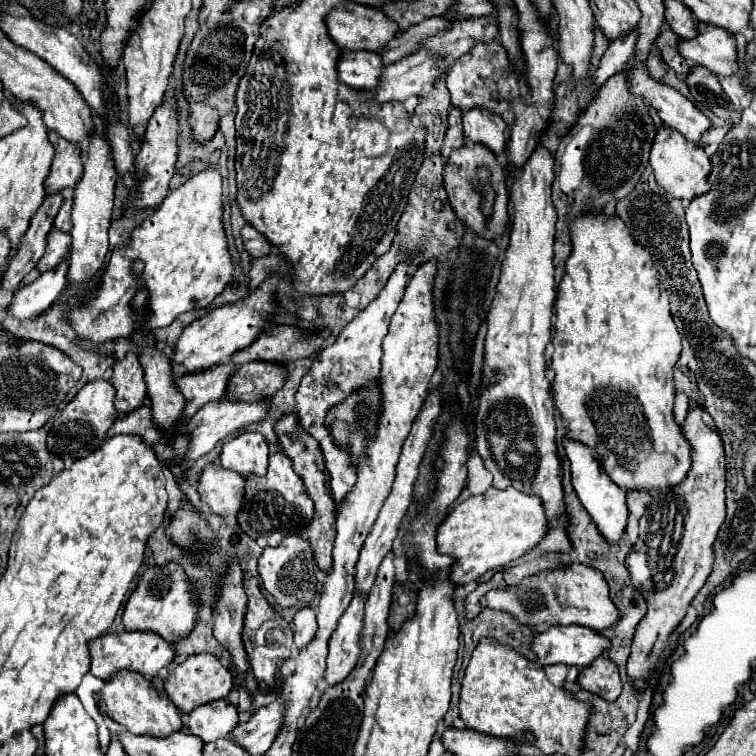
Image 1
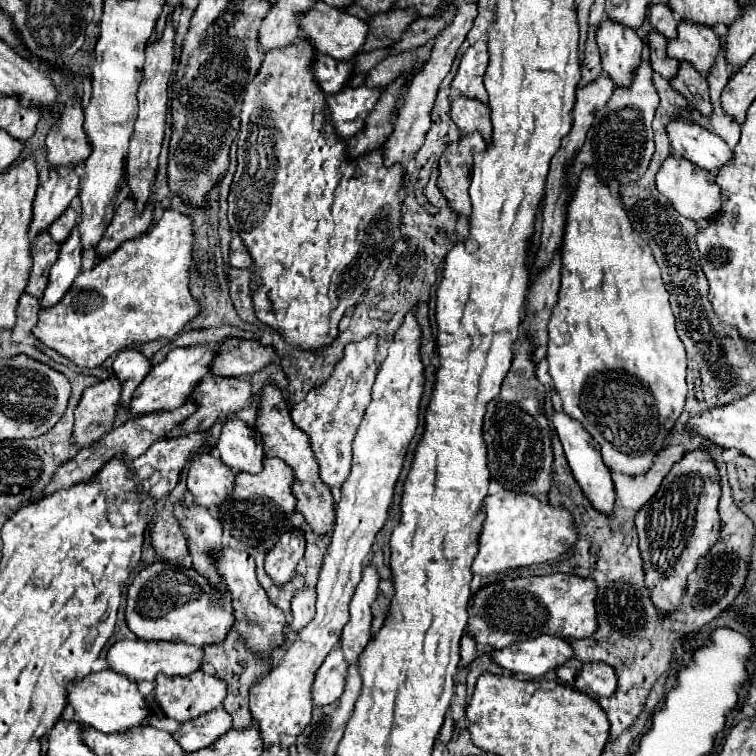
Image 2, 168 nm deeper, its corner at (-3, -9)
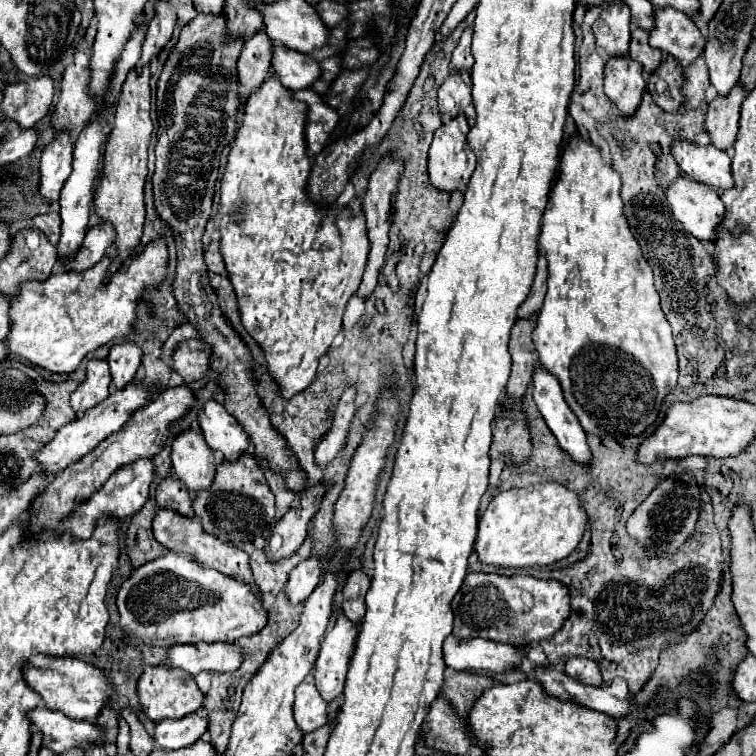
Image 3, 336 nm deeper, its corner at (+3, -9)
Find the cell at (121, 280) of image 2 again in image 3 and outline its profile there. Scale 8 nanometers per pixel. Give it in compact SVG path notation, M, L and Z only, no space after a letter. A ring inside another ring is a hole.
M156 238L152 244L144 248L142 254L130 258L124 268L120 268L108 284L102 282L106 270L110 266L110 258L102 258L96 266L86 272L58 272L52 274L46 282L22 282L20 292L10 302L10 334L6 336L6 358L20 358L38 368L44 368L52 374L70 374L78 368L86 354L94 352L102 344L110 340L128 338L132 334L132 326L136 322L136 302L144 288L156 286L166 274L166 242L164 238Z

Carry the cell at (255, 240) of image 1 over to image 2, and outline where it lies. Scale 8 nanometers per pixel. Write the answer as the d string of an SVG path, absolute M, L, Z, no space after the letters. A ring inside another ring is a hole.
M234 234L232 244L230 244L230 266L234 266L234 268L250 268L252 264L254 264L252 256L250 256L248 248L244 246L242 238L238 238L238 234Z

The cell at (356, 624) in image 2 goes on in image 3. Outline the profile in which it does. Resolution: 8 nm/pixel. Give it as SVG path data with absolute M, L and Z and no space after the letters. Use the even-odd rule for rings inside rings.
M340 612L332 630L326 632L320 644L320 652L314 666L314 684L328 704L344 690L356 634L356 626Z

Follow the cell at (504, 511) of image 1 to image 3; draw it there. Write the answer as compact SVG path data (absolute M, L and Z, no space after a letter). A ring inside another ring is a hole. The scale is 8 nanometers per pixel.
M540 482L528 488L500 492L486 508L480 526L476 554L480 562L504 568L546 566L568 558L586 530L586 510L576 492L564 484Z

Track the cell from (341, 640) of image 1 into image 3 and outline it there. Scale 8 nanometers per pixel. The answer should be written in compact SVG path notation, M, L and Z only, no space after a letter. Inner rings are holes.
M312 674L296 688L296 700L294 700L294 720L302 734L310 734L318 728L322 728L328 722L328 704L322 702L322 696L318 694L314 686Z

